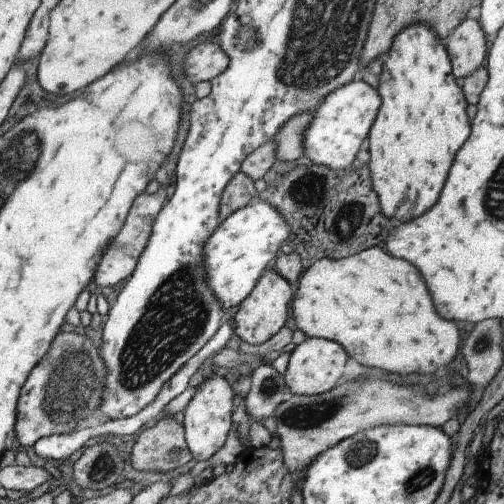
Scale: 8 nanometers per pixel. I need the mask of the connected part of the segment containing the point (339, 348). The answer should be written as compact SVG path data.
M307 338L291 354L285 377L294 395L322 394L332 390L341 380L342 374L346 374L344 372L344 368L348 368L346 360L348 360L348 352L341 343L325 338Z

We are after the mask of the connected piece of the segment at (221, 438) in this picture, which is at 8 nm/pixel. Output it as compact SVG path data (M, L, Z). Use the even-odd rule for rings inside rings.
M214 375L202 381L200 390L196 392L185 412L185 427L189 446L196 460L204 461L214 458L230 438L230 432L234 428L234 408L236 408L236 392L232 384L226 380L226 376Z

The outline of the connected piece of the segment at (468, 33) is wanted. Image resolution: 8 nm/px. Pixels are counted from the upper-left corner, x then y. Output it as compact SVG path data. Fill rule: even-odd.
M464 19L444 40L457 80L472 74L486 61L488 44L479 20Z

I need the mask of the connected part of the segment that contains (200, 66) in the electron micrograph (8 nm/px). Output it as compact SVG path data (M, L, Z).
M200 42L186 56L184 75L196 85L202 81L213 81L224 74L233 63L233 58L216 42Z

